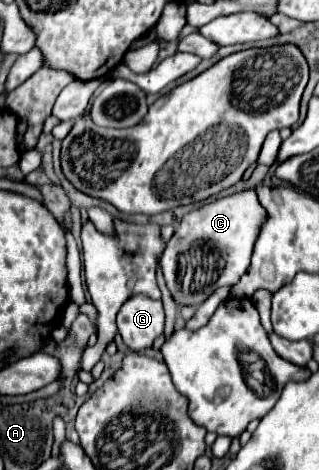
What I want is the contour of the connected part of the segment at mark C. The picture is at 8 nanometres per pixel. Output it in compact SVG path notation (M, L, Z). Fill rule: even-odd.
M247 189L243 193L235 193L229 197L221 197L213 203L206 202L203 207L187 213L181 221L181 225L177 227L175 235L169 239L167 249L161 257L161 271L167 283L167 289L171 293L171 297L175 299L177 305L201 305L215 289L225 287L225 285L235 285L241 275L247 271L249 261L251 261L251 251L255 245L255 239L259 235L259 227L265 223L265 211L257 201L257 193L255 189ZM199 245L209 245L211 249L219 251L219 255L225 255L225 267L219 271L219 277L215 283L211 285L191 285L191 289L187 289L185 285L179 285L179 255L191 251L193 247Z

